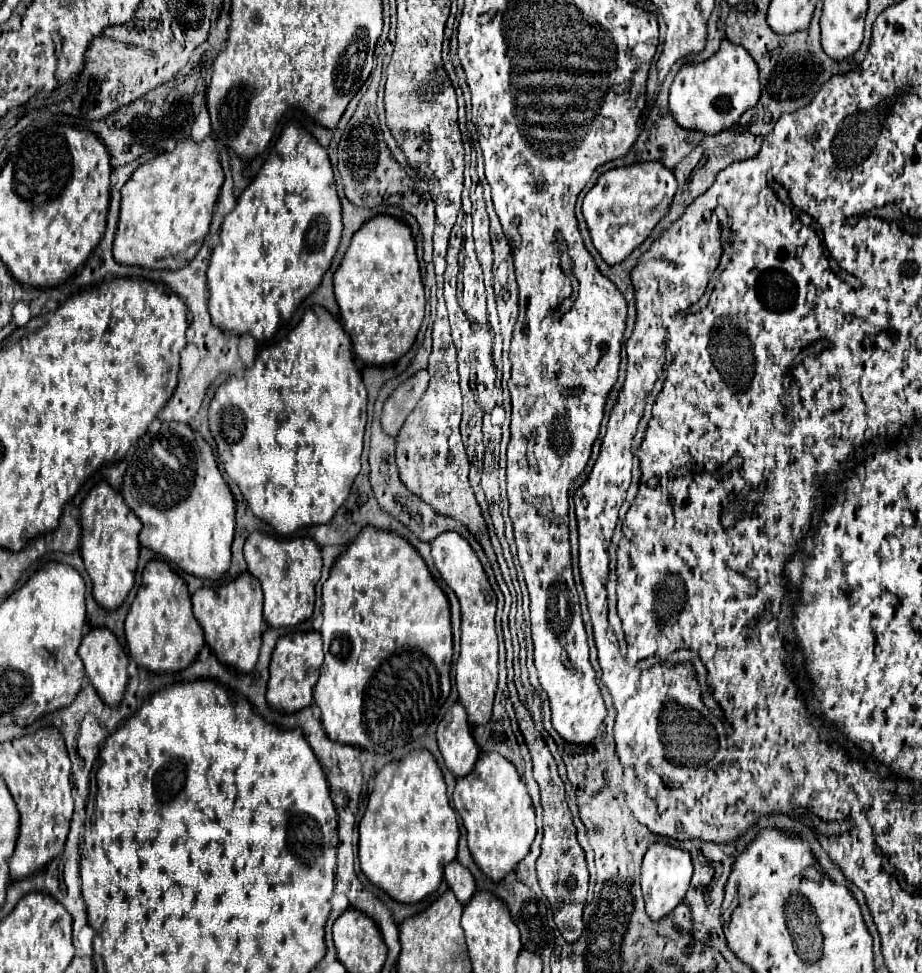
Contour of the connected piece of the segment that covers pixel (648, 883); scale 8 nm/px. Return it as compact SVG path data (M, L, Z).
M655 842L649 846L645 858L643 858L643 868L641 868L641 890L645 898L645 908L651 920L659 920L675 910L677 904L685 898L685 892L689 888L693 876L693 864L691 864L691 854L683 852L679 848L673 848L665 842Z

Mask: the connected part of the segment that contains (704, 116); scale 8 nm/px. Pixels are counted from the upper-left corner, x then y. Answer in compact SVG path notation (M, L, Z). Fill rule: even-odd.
M721 42L719 52L701 64L685 64L671 86L669 108L675 122L685 130L699 130L705 134L717 134L731 128L745 110L753 108L761 96L759 70L745 48Z

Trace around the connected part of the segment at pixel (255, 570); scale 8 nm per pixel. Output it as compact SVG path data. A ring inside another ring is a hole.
M253 532L245 540L245 560L249 572L261 582L265 594L263 618L273 628L295 626L313 614L315 584L321 576L321 548L311 538L275 540L267 534Z

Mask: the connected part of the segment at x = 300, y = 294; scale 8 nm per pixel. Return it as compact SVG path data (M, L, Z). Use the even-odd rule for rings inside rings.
M287 126L255 180L243 190L237 206L225 216L219 244L207 268L209 314L213 326L237 336L251 334L257 342L271 338L293 316L297 306L319 286L341 238L341 204L335 190L327 150L301 126Z

